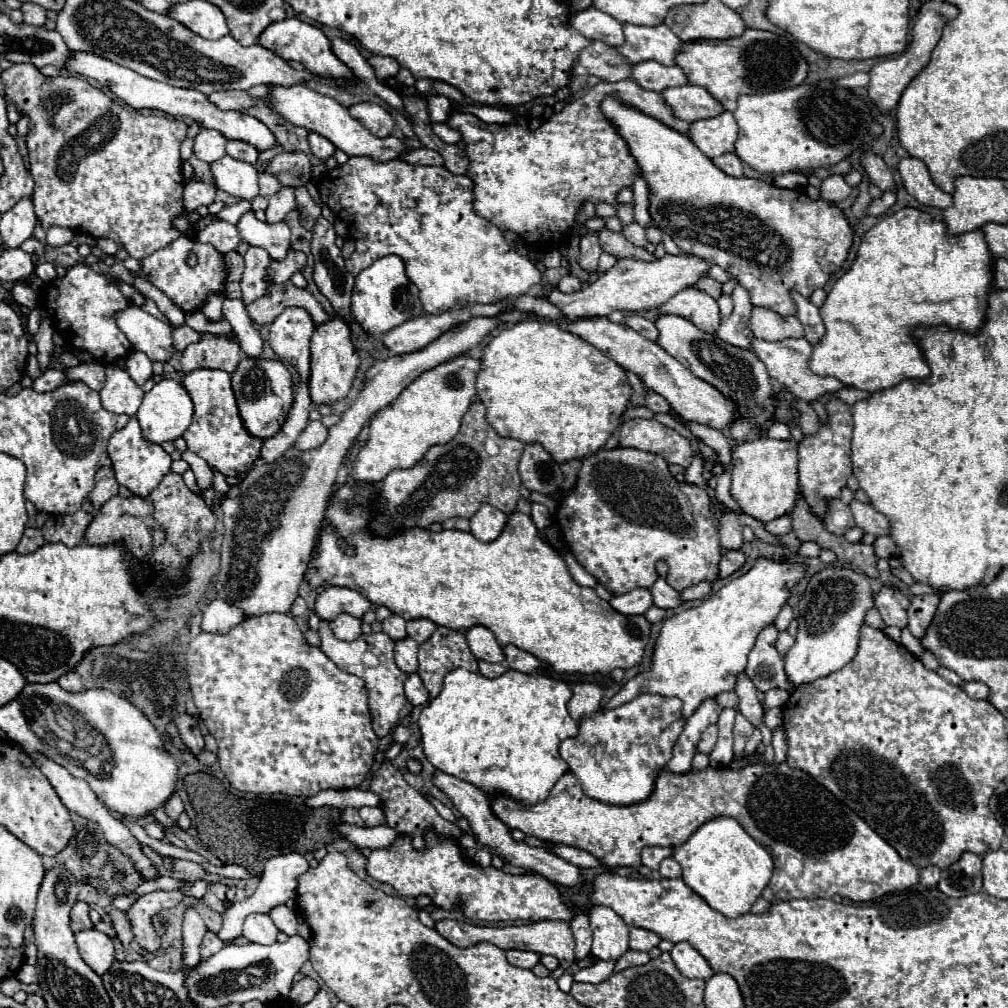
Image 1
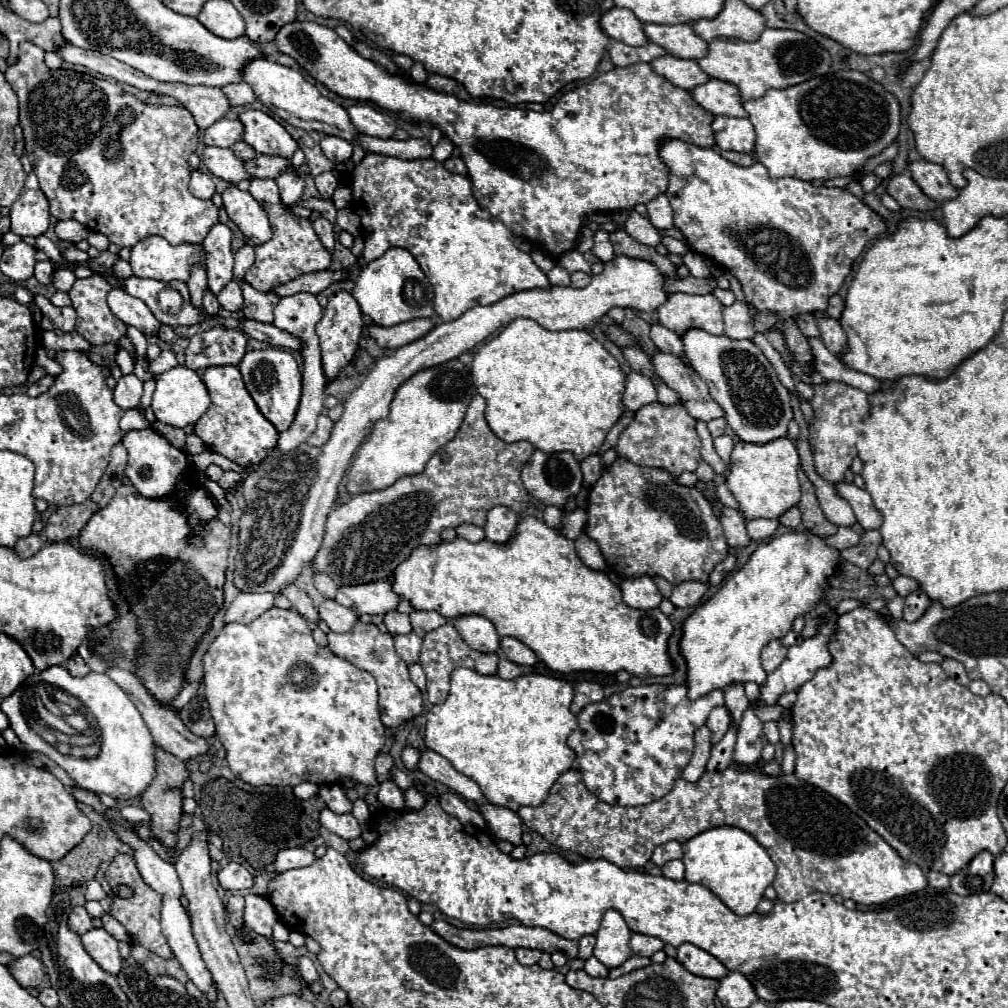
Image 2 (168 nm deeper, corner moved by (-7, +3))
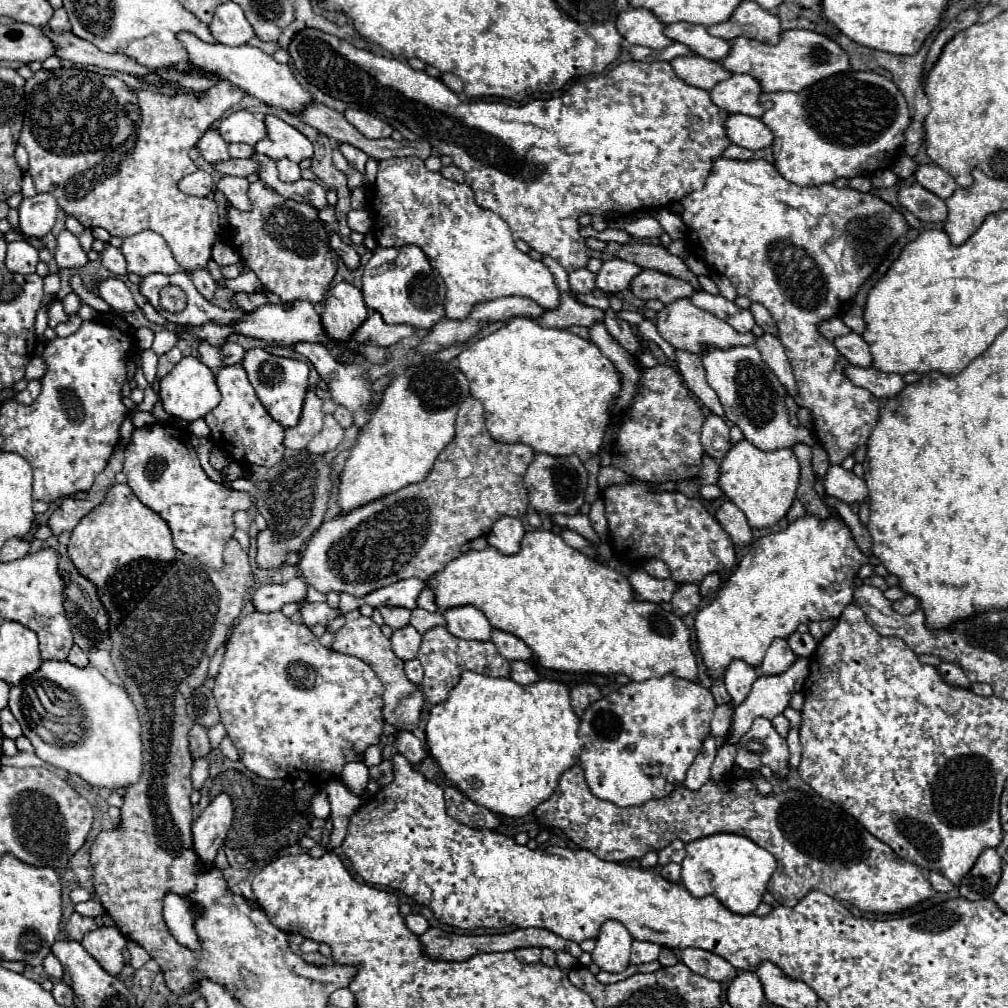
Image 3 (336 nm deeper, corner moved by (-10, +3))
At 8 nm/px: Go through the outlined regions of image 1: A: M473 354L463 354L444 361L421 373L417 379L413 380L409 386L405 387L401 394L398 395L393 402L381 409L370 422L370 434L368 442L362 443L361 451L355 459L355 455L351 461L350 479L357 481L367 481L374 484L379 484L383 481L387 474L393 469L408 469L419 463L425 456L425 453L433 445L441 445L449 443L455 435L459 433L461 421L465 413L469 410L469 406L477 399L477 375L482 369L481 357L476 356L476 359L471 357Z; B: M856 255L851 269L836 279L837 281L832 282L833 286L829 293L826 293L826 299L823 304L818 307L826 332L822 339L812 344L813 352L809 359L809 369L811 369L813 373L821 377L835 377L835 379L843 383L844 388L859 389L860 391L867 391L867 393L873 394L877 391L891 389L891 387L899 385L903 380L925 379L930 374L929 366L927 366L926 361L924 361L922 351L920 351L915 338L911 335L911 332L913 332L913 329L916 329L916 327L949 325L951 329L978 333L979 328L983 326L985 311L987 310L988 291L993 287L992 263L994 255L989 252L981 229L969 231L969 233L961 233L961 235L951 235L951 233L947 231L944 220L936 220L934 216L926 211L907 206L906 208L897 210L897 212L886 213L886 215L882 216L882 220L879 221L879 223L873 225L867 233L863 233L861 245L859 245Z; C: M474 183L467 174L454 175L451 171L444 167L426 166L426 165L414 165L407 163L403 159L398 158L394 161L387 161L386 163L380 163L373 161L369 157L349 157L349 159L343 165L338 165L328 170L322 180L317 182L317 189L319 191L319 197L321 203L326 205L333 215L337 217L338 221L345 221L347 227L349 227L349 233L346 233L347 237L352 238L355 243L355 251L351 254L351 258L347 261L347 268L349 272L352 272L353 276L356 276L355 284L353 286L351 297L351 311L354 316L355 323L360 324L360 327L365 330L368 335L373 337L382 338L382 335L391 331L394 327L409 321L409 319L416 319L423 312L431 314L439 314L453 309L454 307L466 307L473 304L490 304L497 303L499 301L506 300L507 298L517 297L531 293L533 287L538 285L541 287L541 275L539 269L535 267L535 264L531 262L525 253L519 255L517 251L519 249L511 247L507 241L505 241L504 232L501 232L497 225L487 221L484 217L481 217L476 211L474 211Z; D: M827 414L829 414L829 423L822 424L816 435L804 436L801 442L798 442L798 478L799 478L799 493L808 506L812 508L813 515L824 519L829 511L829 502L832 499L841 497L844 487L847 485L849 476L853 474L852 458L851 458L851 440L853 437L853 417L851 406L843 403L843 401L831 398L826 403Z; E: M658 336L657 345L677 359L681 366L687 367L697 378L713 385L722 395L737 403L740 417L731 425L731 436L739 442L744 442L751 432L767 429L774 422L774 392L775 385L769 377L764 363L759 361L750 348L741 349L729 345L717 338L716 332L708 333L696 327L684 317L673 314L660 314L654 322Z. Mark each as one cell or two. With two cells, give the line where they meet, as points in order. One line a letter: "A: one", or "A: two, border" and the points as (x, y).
A: one
B: one
C: two, border (356, 276), (378, 258), (395, 254), (401, 259), (406, 276), (418, 289), (424, 311)
D: one
E: one

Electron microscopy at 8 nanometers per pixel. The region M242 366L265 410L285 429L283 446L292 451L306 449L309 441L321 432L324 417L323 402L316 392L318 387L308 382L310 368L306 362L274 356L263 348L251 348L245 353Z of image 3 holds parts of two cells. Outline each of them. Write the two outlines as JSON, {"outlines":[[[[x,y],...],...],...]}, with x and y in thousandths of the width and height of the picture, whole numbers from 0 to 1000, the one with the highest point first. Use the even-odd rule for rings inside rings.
{"outlines":[[[[249,345],[243,350],[240,363],[245,368],[245,374],[255,391],[255,395],[269,412],[269,415],[279,421],[282,426],[294,423],[308,382],[306,379],[308,365],[304,359],[272,353],[261,345]]],[[[306,383],[297,419],[294,423],[283,426],[281,442],[285,446],[300,447],[320,423],[320,406],[318,395],[314,393],[313,383]]]]}

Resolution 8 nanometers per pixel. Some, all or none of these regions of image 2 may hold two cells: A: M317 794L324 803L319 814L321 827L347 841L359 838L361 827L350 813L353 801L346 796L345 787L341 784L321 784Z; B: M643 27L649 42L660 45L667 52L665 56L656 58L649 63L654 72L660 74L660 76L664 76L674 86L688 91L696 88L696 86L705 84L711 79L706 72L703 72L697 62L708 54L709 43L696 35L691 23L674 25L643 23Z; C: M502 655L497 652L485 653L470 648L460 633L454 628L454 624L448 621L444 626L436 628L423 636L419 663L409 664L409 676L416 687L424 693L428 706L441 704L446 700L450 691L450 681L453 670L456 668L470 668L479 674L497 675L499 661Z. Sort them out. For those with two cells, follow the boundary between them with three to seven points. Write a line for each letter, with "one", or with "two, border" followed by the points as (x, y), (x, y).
A: two, border (324, 806), (327, 806), (336, 813), (349, 813)
B: two, border (667, 53), (677, 57), (697, 60)
C: two, border (419, 663), (426, 680), (424, 693)

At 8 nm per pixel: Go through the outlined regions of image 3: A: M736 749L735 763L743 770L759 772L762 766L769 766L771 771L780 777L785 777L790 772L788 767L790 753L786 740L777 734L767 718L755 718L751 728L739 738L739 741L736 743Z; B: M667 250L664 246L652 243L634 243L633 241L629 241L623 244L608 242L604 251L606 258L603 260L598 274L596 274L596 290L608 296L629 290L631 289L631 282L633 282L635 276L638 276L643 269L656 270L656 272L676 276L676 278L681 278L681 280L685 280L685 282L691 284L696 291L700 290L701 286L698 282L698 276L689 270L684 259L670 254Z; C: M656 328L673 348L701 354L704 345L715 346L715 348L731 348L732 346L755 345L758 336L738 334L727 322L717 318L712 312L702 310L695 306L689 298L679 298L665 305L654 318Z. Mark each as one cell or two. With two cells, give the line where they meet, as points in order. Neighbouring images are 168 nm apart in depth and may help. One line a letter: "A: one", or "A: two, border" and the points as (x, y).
A: one
B: two, border (606, 257), (620, 257), (633, 261), (643, 268)
C: one

